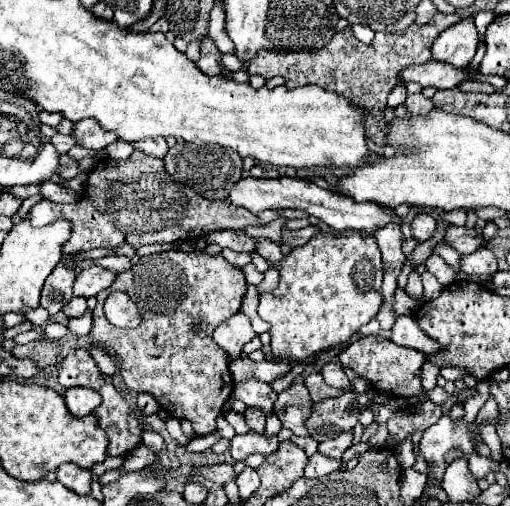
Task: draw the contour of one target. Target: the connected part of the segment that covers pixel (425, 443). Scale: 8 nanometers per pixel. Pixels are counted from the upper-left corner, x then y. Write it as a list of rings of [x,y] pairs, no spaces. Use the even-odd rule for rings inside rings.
[[[442,415],[436,425],[428,427],[422,433],[418,447],[424,455],[424,459],[432,463],[428,485],[440,485],[442,483],[442,475],[444,475],[444,469],[446,469],[444,455],[450,449],[460,447],[464,453],[476,453],[472,441],[470,441],[470,437],[474,433],[478,433],[478,425],[472,425],[472,429],[470,429],[462,419],[452,423],[448,415]]]

